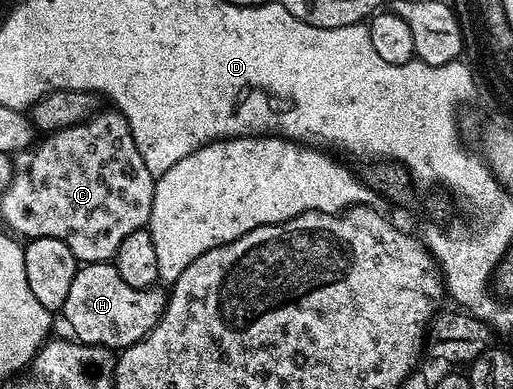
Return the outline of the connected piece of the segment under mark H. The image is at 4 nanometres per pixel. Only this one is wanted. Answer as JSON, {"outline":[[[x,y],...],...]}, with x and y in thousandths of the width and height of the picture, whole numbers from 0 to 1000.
{"outline":[[[220,674],[162,676],[125,771],[117,810],[136,838],[135,859],[154,882],[236,897],[273,877],[312,825],[324,792],[326,751],[314,735],[259,738],[234,712]]]}

